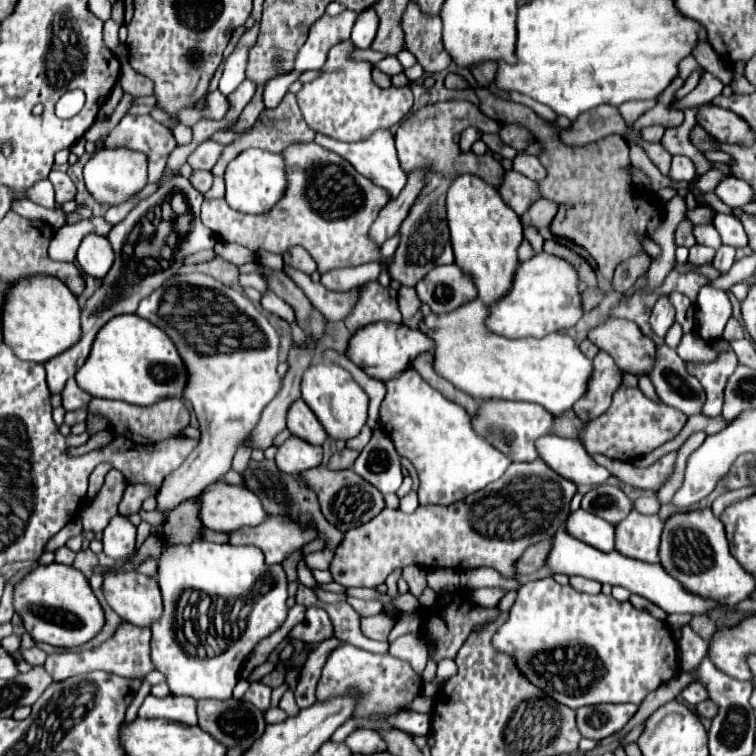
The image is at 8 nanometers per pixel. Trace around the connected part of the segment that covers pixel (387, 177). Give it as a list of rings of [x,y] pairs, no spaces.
[[[381,130],[381,132],[373,132],[373,136],[369,136],[369,140],[359,140],[359,142],[341,142],[341,140],[333,140],[325,134],[317,134],[315,136],[315,142],[321,144],[323,148],[327,150],[333,150],[335,154],[343,156],[347,162],[353,164],[353,168],[367,176],[373,184],[385,188],[391,192],[391,196],[395,198],[401,190],[403,190],[403,184],[405,184],[405,178],[407,174],[399,168],[399,158],[397,158],[397,150],[395,150],[395,140],[393,140],[393,134],[389,130]]]

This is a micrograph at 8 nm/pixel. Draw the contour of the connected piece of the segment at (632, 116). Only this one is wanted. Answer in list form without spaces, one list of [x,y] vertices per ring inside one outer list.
[[[637,100],[637,102],[625,102],[619,106],[619,112],[623,116],[623,120],[629,124],[629,128],[633,128],[635,120],[645,114],[649,108],[653,108],[657,104],[657,100]]]

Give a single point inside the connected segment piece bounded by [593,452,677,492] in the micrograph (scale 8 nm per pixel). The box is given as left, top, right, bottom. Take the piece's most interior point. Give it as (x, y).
(652, 478)

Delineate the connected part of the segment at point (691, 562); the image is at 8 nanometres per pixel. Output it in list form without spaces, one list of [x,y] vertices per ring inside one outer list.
[[[711,508],[671,514],[663,522],[659,558],[665,572],[669,572],[675,580],[681,580],[681,584],[685,584],[689,592],[705,596],[705,600],[717,600],[719,604],[733,606],[749,598],[749,594],[755,590],[755,578],[747,574],[731,556],[725,528],[721,520],[711,512]]]

